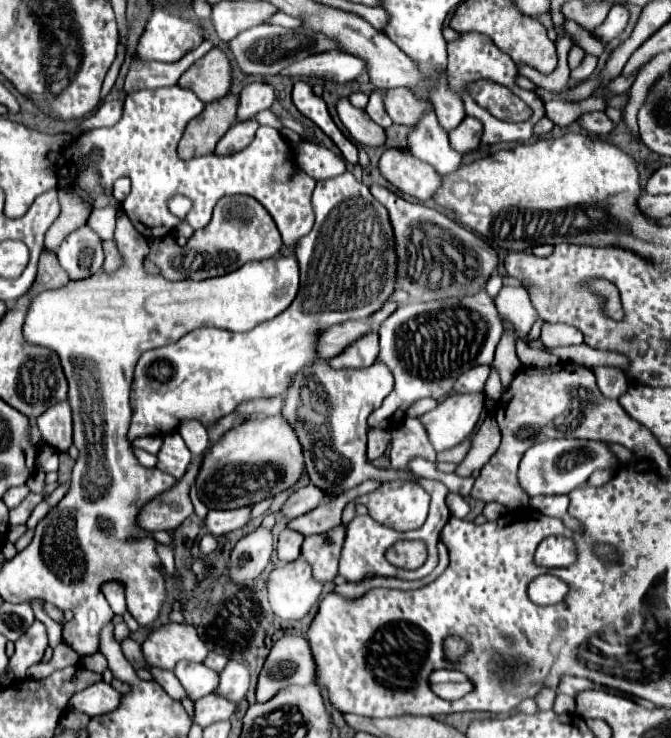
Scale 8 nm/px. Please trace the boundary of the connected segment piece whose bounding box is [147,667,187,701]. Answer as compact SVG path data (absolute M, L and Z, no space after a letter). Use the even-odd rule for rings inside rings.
M147 667L147 669L153 673L155 681L157 681L157 683L171 695L171 699L175 699L175 701L183 701L183 699L187 699L187 693L185 693L183 685L179 683L177 677L173 677L171 671L159 671L159 669L153 669L153 667Z

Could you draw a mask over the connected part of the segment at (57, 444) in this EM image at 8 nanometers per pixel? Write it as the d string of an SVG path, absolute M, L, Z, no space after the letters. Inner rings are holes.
M59 401L43 415L39 415L37 427L45 445L67 453L73 445L73 415L69 401Z

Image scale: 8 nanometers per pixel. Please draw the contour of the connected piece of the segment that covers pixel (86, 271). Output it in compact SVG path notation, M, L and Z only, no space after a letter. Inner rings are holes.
M85 225L69 233L57 249L57 259L71 281L87 279L101 271L103 249L101 239Z

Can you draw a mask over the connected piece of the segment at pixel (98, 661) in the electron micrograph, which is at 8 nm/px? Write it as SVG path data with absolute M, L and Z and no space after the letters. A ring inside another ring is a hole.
M101 652L85 656L80 659L80 664L87 670L102 674L108 668L108 662Z

